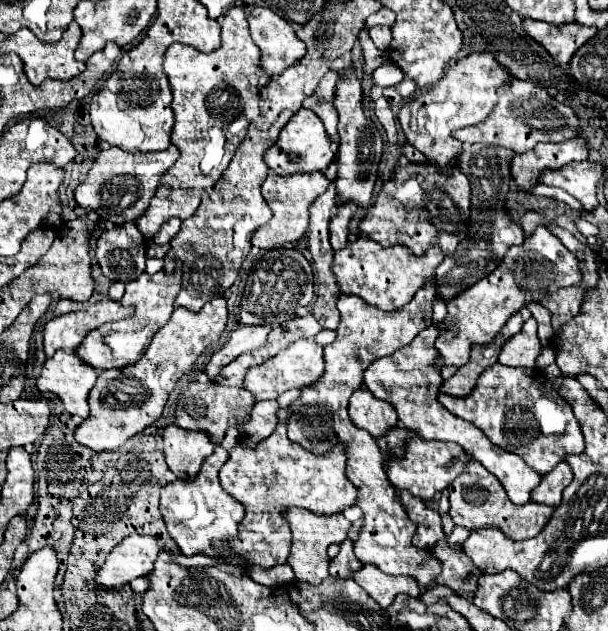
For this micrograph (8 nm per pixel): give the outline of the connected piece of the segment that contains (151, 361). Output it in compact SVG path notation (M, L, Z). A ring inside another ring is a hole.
M215 298L207 302L201 312L193 314L185 308L175 308L169 322L153 336L143 358L131 368L121 368L115 372L101 372L97 376L95 388L89 392L91 414L81 426L75 428L75 440L95 452L117 450L125 440L143 432L155 420L159 420L169 392L177 380L187 374L199 354L215 340L219 340L227 322L227 302L225 298Z

